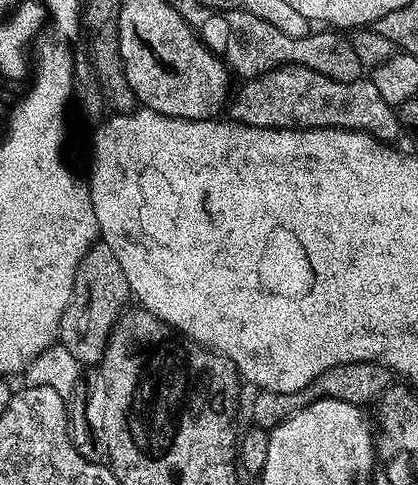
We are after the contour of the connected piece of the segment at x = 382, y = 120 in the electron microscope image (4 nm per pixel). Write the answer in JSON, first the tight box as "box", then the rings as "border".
{"box":[228,64,400,141],"border":[[[284,64],[271,72],[260,72],[249,77],[242,89],[233,93],[228,104],[229,119],[239,124],[251,124],[257,128],[348,128],[352,132],[366,132],[377,140],[397,141],[400,125],[395,105],[384,102],[373,79],[359,78],[352,82],[336,82],[316,70],[308,70],[299,64]]]}

